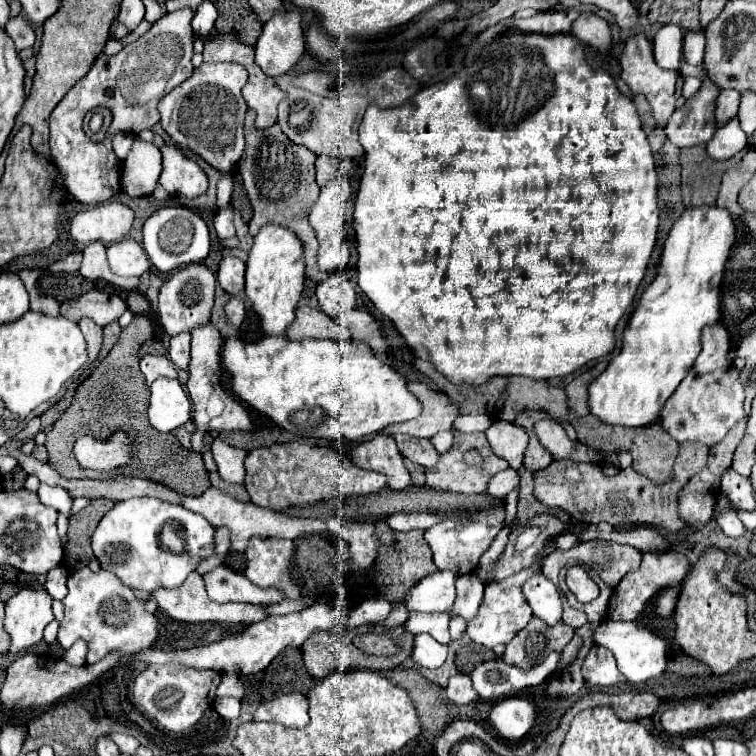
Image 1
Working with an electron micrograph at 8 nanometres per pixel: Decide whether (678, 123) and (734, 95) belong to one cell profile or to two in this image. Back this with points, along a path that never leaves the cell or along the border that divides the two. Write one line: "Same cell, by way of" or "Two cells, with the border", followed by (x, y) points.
Two cells, with the border (718, 128), (714, 112), (716, 109), (716, 100), (719, 96), (719, 93), (721, 92), (721, 89)

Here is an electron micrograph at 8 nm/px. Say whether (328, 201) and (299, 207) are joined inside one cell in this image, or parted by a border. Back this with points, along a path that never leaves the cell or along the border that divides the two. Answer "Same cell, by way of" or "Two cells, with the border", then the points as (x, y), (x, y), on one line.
Two cells, with the border (320, 188), (320, 195), (311, 209), (309, 221), (316, 231), (319, 242), (319, 269), (328, 272)

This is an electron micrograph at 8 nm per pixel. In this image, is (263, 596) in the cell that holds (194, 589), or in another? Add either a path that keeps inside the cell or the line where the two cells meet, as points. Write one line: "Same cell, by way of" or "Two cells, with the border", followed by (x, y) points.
Two cells, with the border (202, 576), (208, 596), (213, 601), (222, 604), (227, 604), (228, 602), (247, 602), (252, 604), (259, 604)

